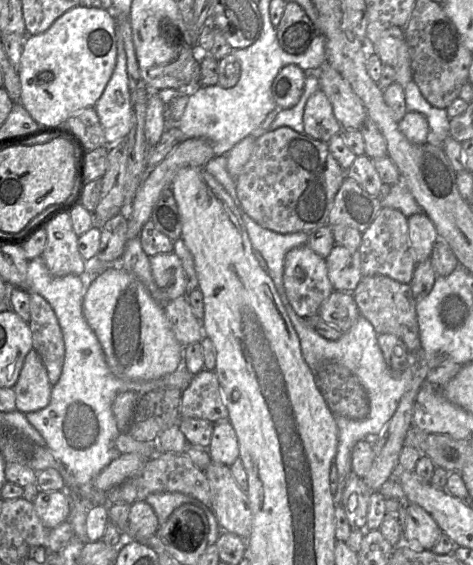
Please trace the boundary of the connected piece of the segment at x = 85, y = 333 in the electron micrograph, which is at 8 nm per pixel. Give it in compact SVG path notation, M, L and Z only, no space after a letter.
M39 256L29 260L27 276L20 288L28 294L41 295L50 304L58 319L65 344L62 373L59 381L52 386L49 405L39 411L26 413L26 418L43 436L53 455L71 470L76 481L82 485L91 485L94 479L121 455L115 447L115 440L121 432L112 411L112 405L117 395L125 391L132 391L138 396L143 396L160 388L177 388L183 391L189 386L194 375L185 367L180 367L171 374L151 381L126 380L115 376L106 362L97 336L83 315L83 300L86 292L86 278L84 276L73 274L61 277L53 276L47 269L42 256Z

